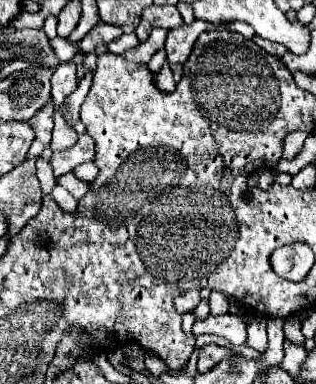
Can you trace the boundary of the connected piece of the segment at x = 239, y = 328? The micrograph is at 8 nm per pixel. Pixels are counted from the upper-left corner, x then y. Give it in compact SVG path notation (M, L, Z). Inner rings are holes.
M225 313L225 315L209 315L207 319L197 319L193 323L193 333L195 335L203 335L203 333L225 335L232 345L241 346L246 343L246 327L243 317Z

